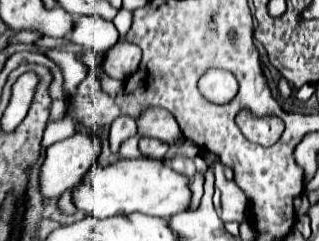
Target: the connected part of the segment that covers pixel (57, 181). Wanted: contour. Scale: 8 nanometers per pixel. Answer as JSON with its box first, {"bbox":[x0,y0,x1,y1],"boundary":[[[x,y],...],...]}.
{"bbox":[40,130,100,200],"boundary":[[[82,130],[76,132],[74,136],[50,146],[46,150],[46,158],[44,164],[40,166],[40,194],[48,200],[48,198],[60,198],[66,190],[74,188],[78,184],[78,180],[82,180],[82,176],[90,170],[90,166],[94,164],[96,156],[100,150],[100,140],[98,136]]]}

